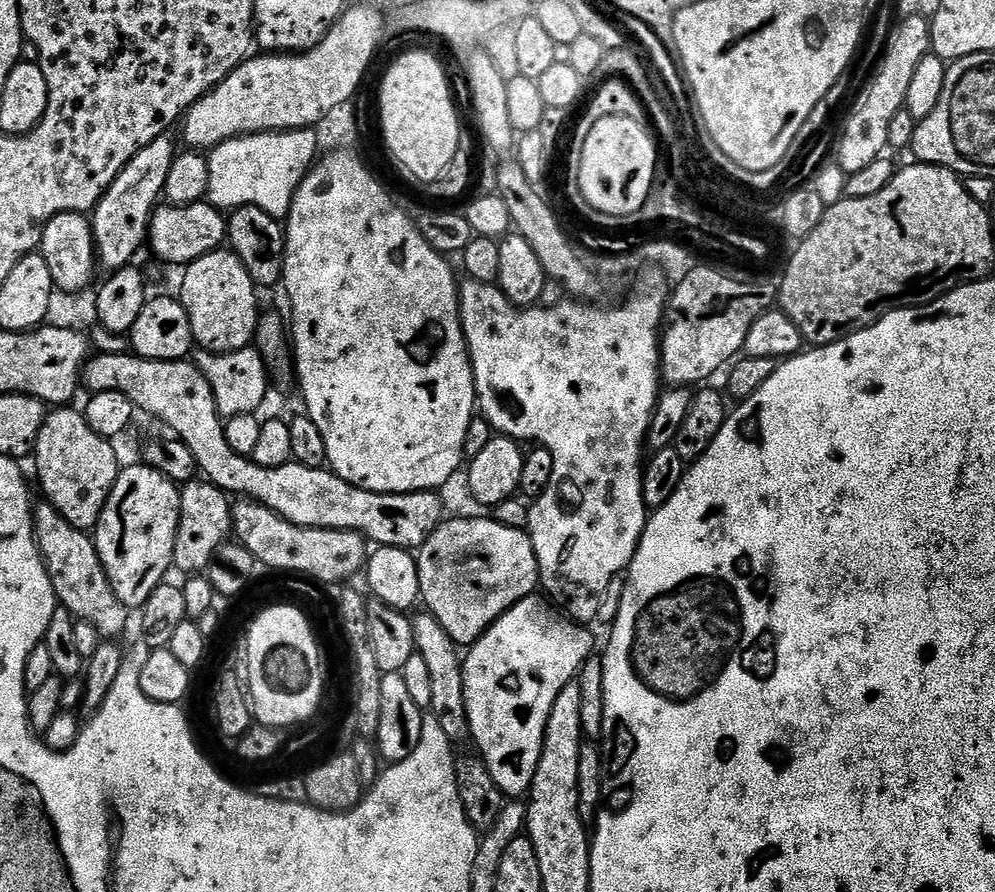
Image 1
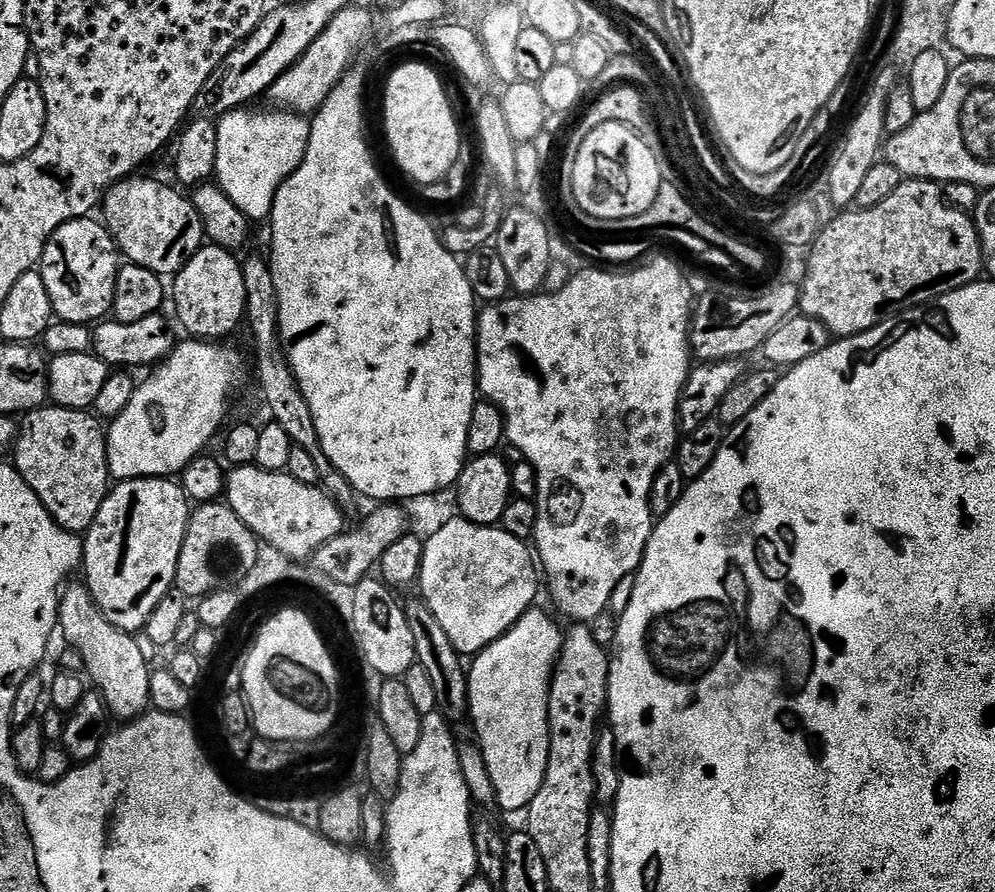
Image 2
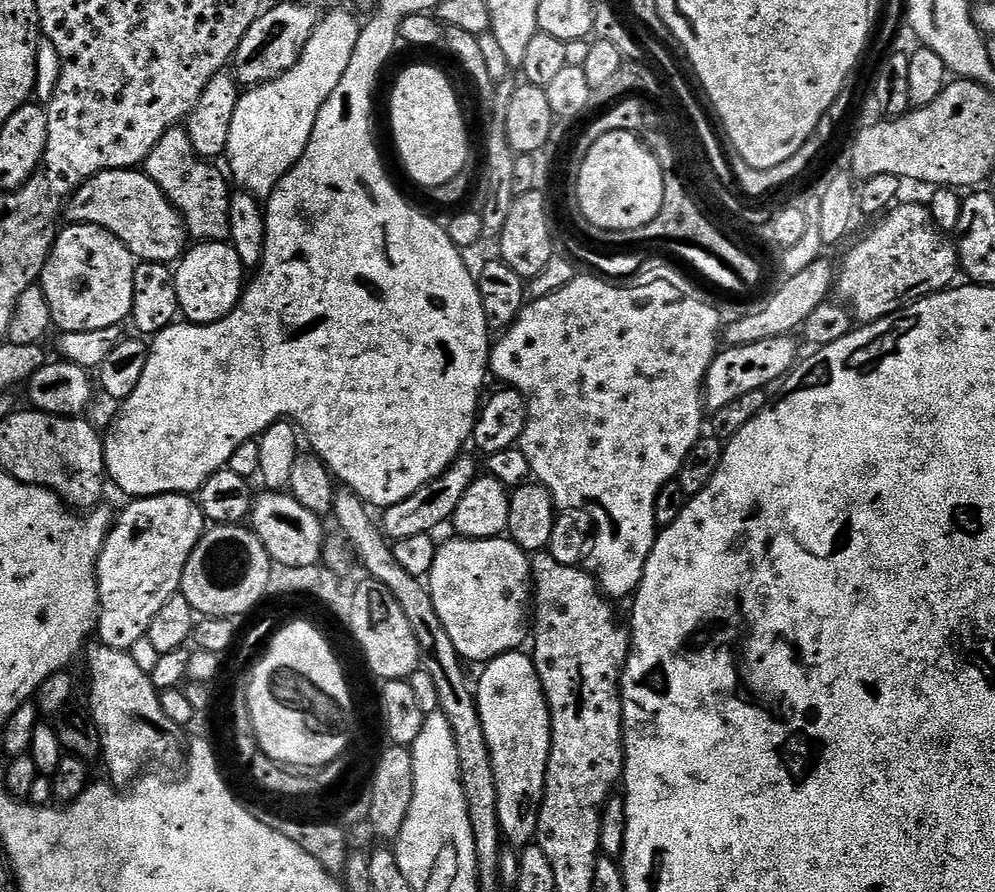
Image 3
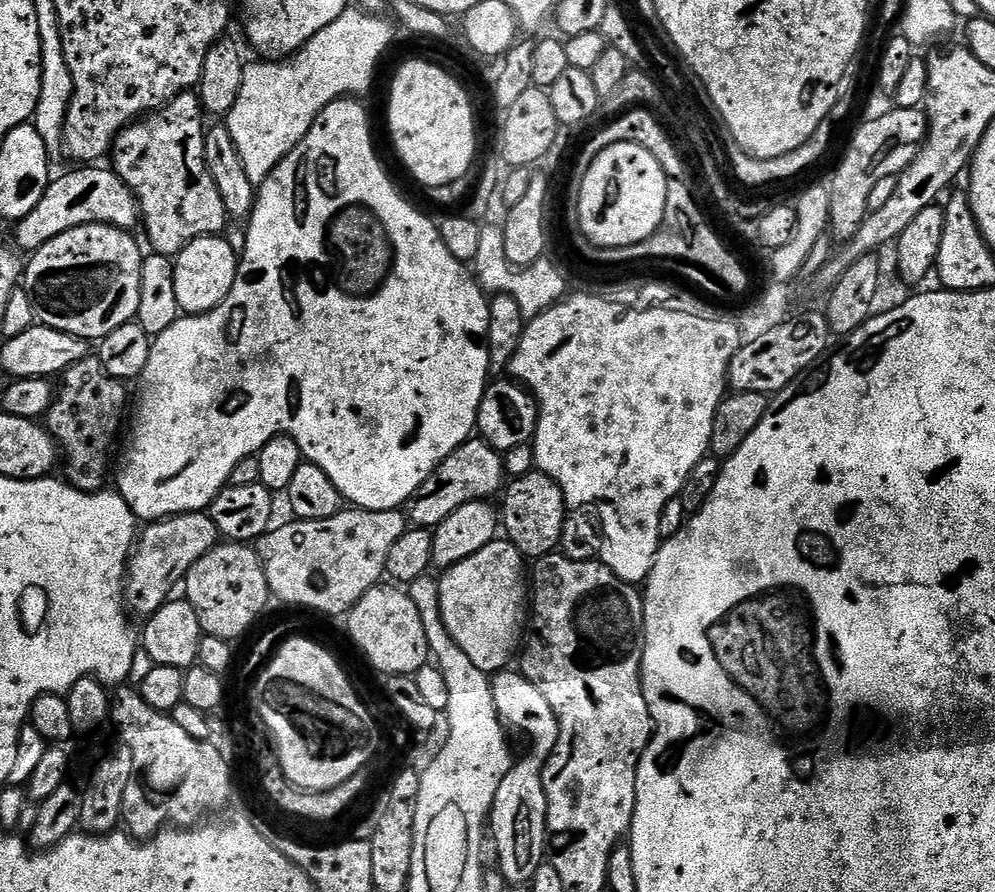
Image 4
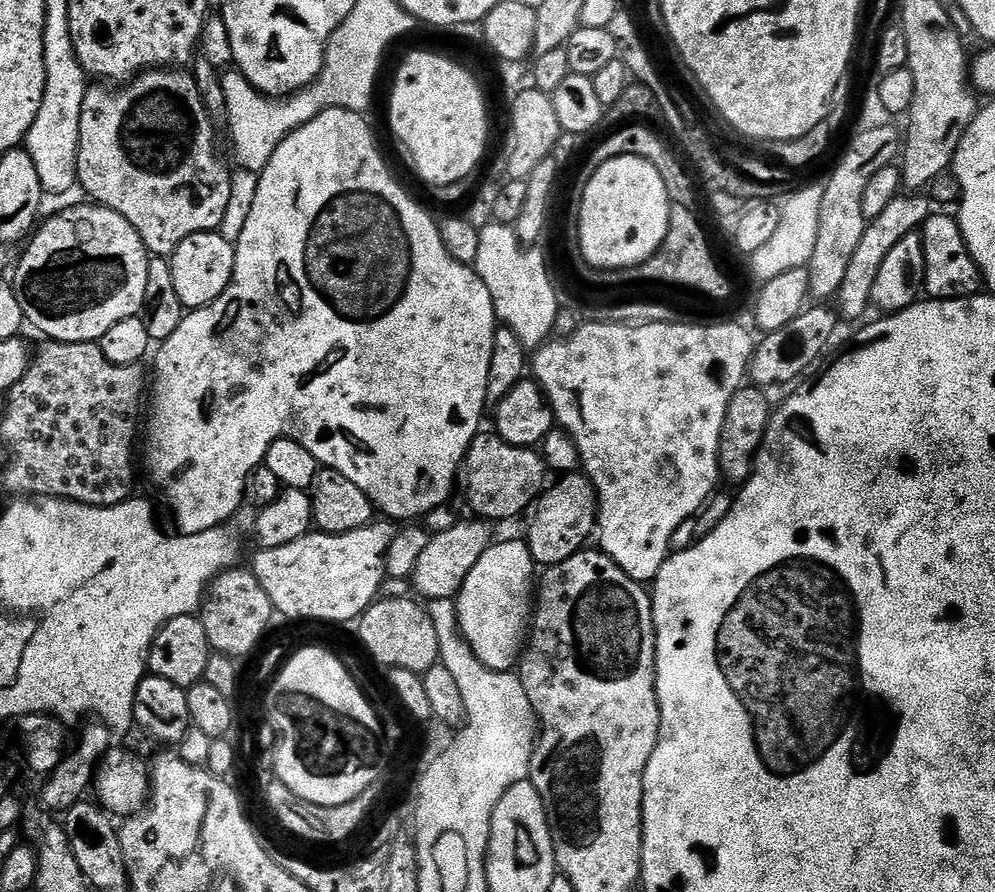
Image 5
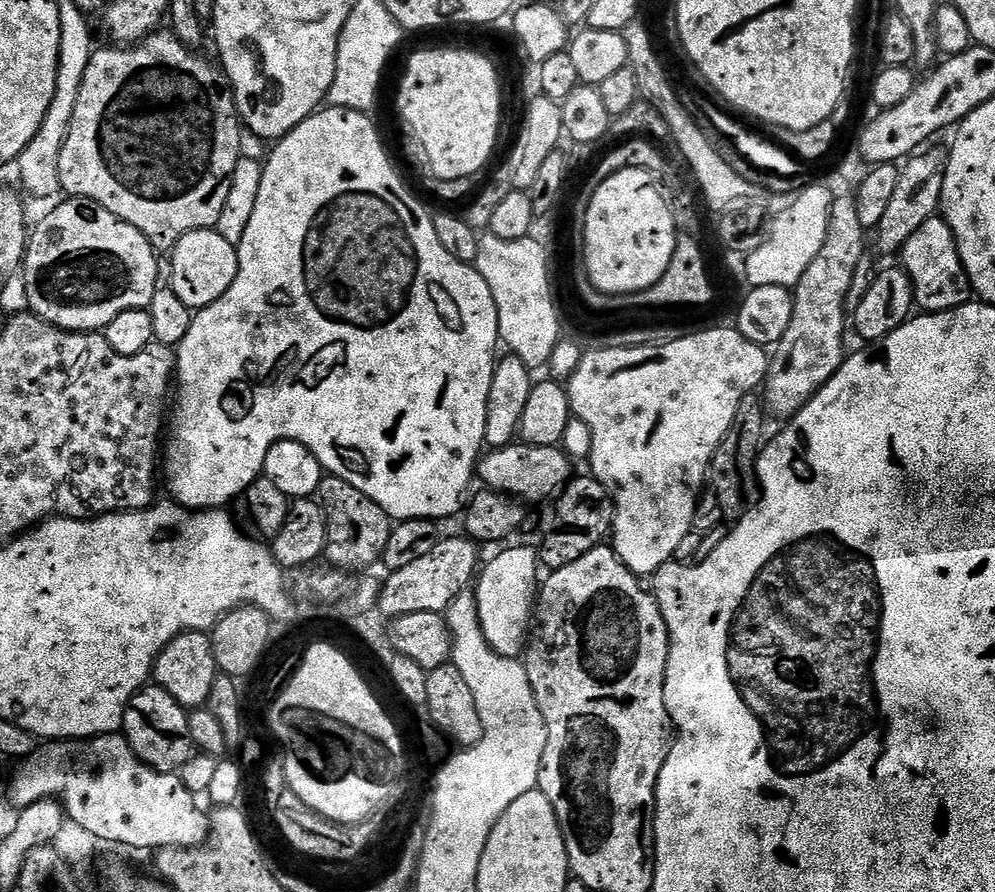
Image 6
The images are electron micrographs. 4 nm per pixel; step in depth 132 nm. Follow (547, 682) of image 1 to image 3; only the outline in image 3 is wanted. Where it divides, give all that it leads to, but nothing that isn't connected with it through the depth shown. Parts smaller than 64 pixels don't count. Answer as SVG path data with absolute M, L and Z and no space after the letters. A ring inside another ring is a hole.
M520 650L507 652L487 661L483 668L474 691L498 786L500 831L511 847L523 850L535 841L538 830L548 756L552 752L552 714L531 655Z

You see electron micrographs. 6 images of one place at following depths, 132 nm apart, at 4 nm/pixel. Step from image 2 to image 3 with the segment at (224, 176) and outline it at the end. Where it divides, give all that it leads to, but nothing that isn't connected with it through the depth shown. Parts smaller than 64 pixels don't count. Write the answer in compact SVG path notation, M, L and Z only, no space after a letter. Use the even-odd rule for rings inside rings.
M325 11L320 25L310 34L310 42L302 50L298 62L286 74L274 78L265 84L249 87L241 95L238 110L234 110L234 122L230 122L230 142L226 153L227 171L232 171L231 179L236 179L235 187L246 191L257 198L267 198L282 182L282 178L302 158L306 146L310 142L310 134L314 130L314 122L318 122L318 110L334 94L338 82L342 82L342 74L346 74L346 66L350 66L350 58L354 54L354 46L358 46L361 21L356 21L348 12Z

